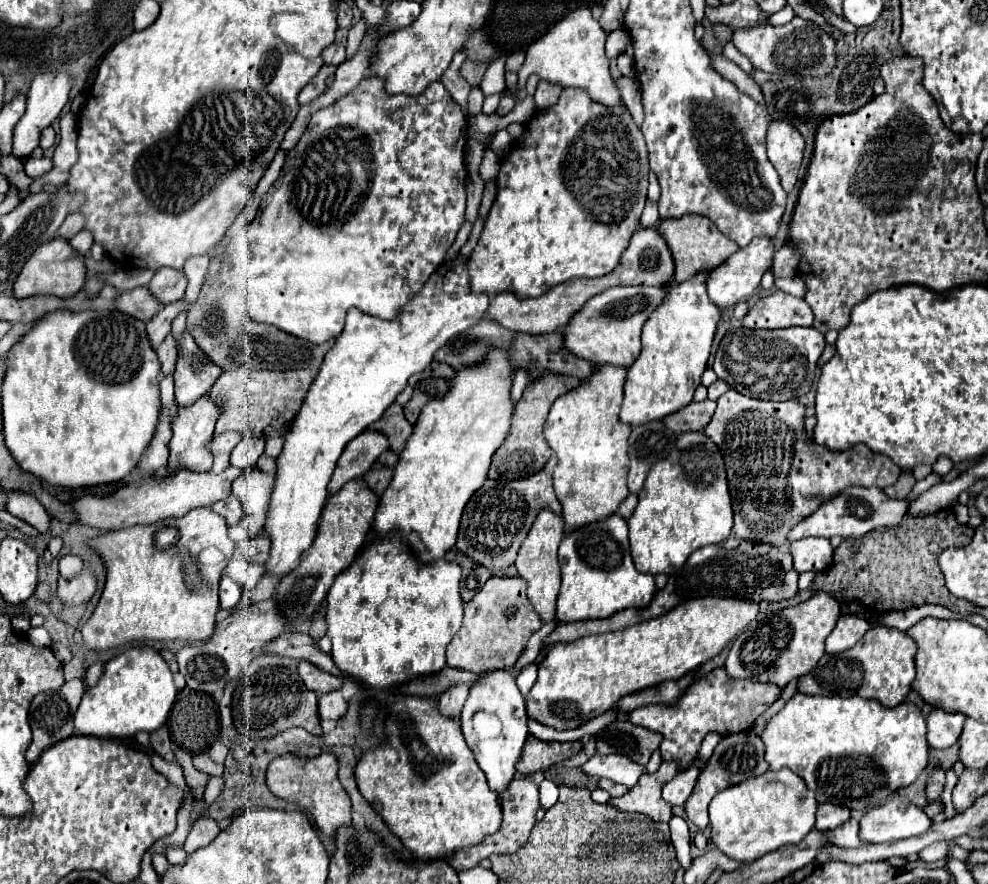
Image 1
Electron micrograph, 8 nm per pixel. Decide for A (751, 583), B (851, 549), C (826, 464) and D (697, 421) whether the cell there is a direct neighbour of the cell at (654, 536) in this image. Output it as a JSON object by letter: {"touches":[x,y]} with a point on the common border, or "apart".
{"A":{"touches":[696,550]},"B":"apart","C":{"touches":[726,476]},"D":{"touches":[689,431]}}

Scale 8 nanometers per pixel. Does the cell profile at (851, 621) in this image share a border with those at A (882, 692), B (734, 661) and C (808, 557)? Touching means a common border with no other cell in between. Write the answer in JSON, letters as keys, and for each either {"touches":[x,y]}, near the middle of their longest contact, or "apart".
{"A":{"touches":[849,647]},"B":{"touches":[829,634]},"C":"apart"}

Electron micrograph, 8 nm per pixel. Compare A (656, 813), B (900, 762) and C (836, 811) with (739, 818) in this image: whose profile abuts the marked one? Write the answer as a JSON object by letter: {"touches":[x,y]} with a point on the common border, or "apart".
{"A":"apart","B":{"touches":[800,777]},"C":{"touches":[814,815]}}

